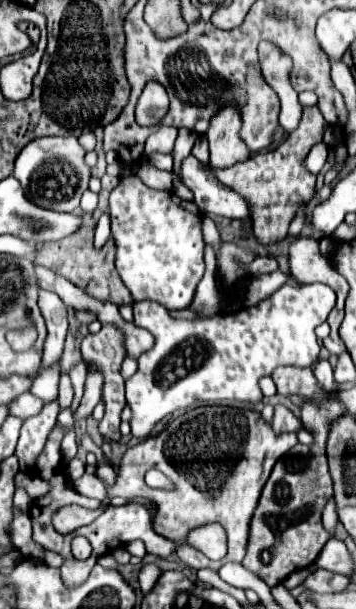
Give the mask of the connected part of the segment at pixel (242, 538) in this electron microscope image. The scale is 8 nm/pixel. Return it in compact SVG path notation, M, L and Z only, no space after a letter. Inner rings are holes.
M197 407L185 415L171 421L157 437L141 441L129 447L117 467L117 481L107 485L107 499L97 510L87 510L78 505L62 507L53 516L53 525L59 533L73 533L75 529L89 525L97 519L111 499L133 499L147 497L157 503L157 517L153 521L155 533L167 537L177 545L177 551L191 551L187 535L191 529L203 527L207 523L219 523L229 539L229 553L221 561L211 561L203 553L177 553L177 557L193 569L213 569L219 571L223 561L241 563L247 553L247 535L251 527L251 517L255 505L259 503L263 491L263 471L265 457L271 451L271 467L275 461L297 443L297 435L277 437L263 417L249 409L235 407ZM149 467L159 469L173 481L173 489L151 489L145 485L145 473Z

